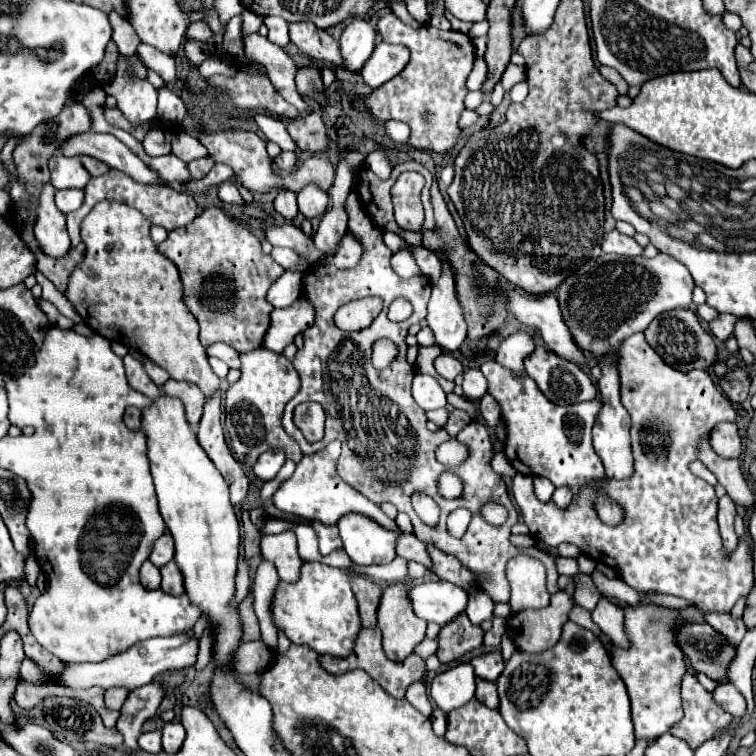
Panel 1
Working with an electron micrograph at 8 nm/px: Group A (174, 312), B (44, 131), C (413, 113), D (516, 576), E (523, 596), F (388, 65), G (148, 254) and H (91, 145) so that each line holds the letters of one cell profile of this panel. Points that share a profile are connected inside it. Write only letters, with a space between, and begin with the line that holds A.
A G
B
C
D E
F
H

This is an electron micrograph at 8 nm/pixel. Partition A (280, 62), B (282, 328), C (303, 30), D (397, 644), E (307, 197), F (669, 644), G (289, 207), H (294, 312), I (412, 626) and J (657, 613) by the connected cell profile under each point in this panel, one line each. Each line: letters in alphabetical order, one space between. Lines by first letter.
A
B H
C
D I
E
F J
G

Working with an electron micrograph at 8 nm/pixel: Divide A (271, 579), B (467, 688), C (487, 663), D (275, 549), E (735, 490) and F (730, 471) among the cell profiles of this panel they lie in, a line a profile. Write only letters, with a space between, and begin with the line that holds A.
A
B
C
D
E F

